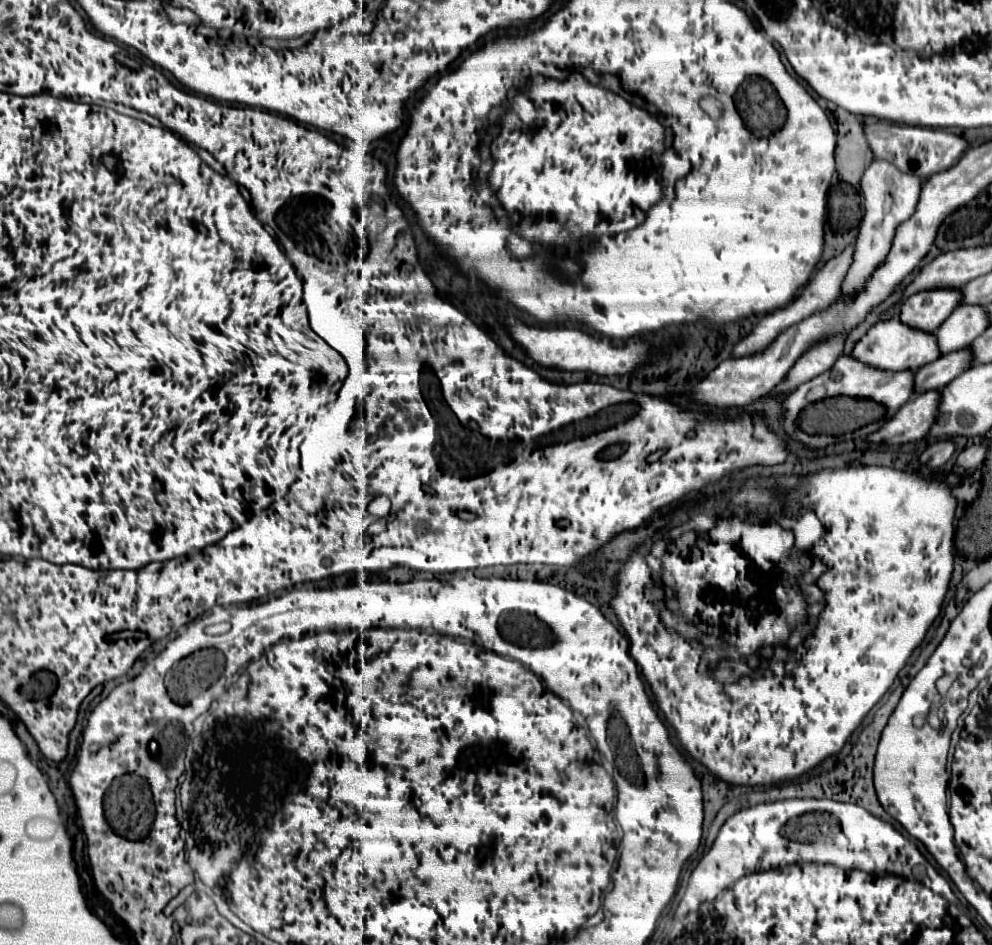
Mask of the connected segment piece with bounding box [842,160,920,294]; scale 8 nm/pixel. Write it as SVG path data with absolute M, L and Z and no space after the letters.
M874 160L866 168L866 172L862 176L862 196L864 196L866 214L864 214L864 220L862 220L862 226L860 226L858 244L856 244L856 252L854 252L854 262L852 262L852 266L848 270L848 276L842 284L842 294L862 290L864 284L866 284L866 278L884 262L884 256L890 250L896 226L900 222L908 220L914 214L918 194L920 194L920 178L900 172L890 162Z

